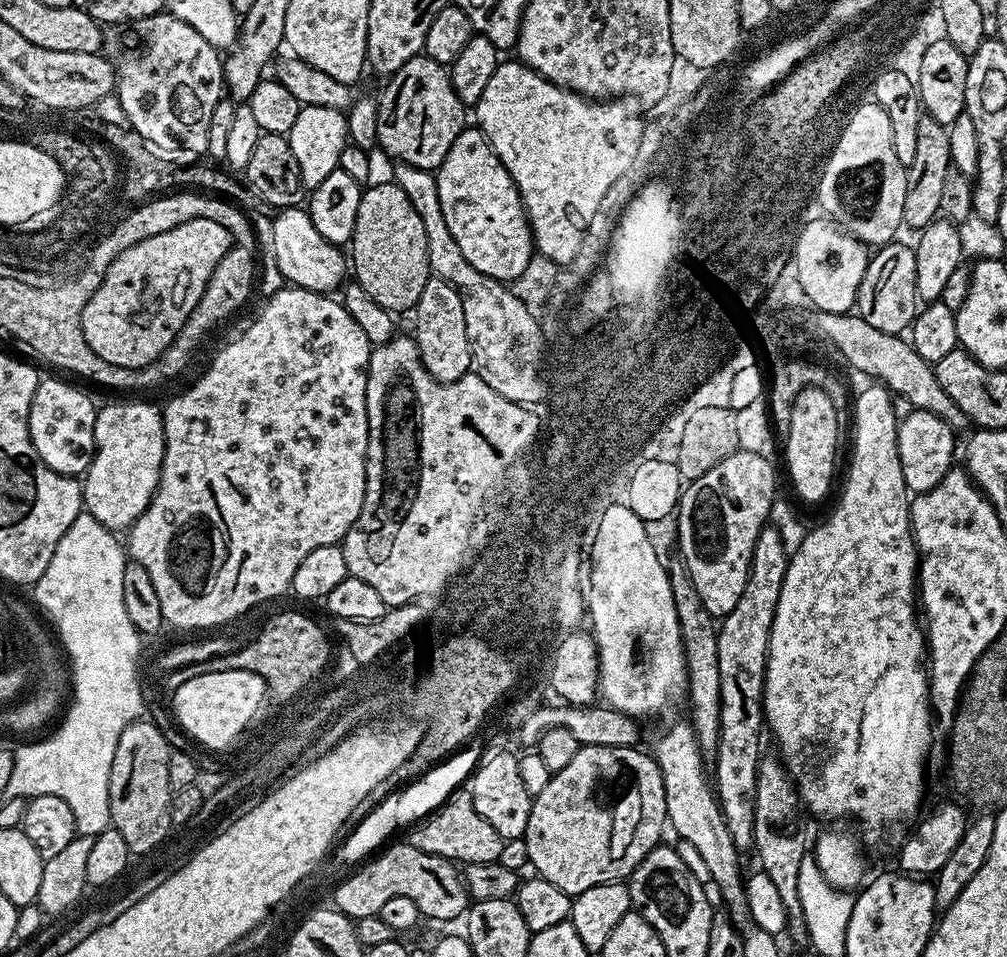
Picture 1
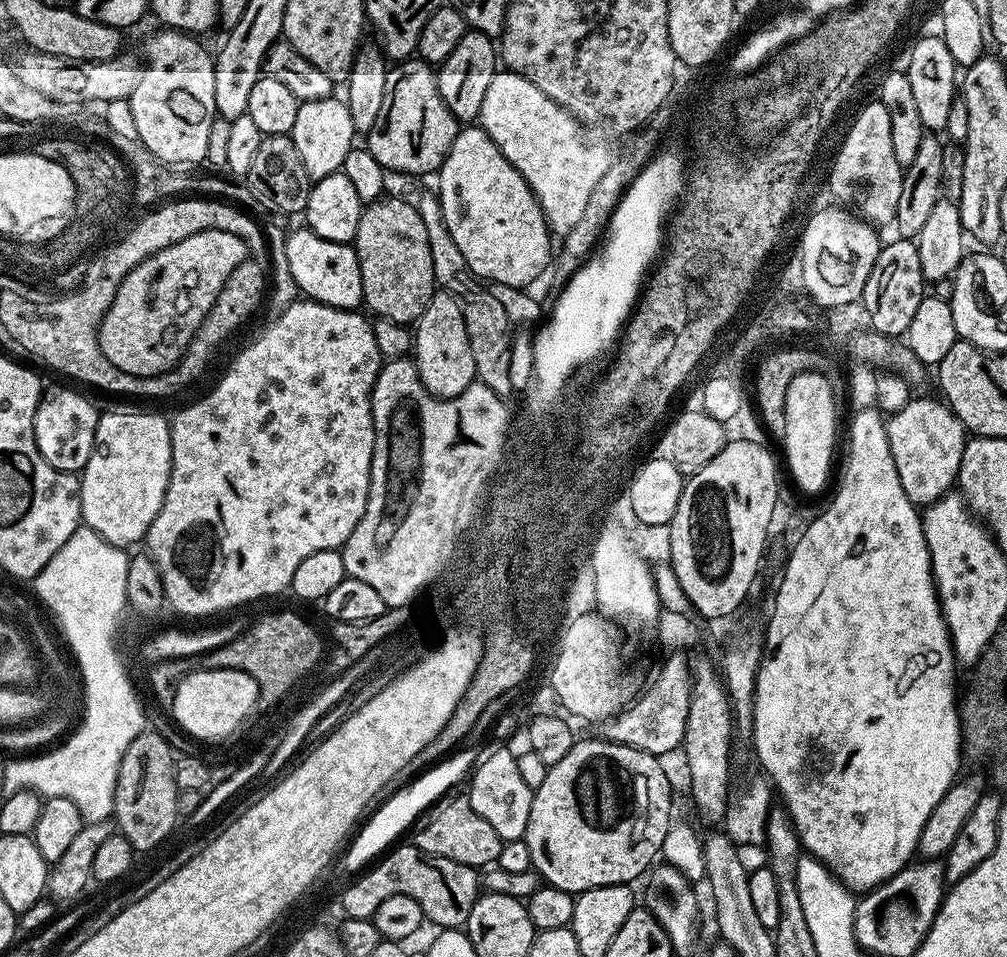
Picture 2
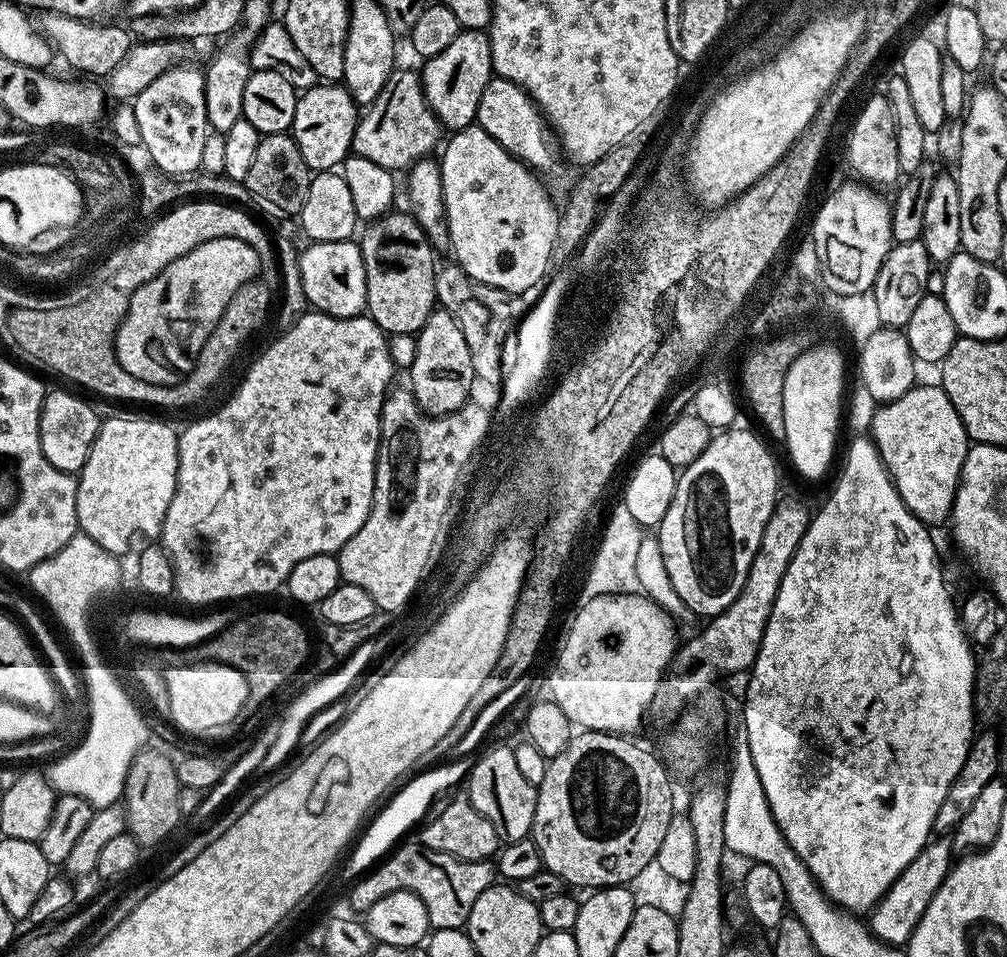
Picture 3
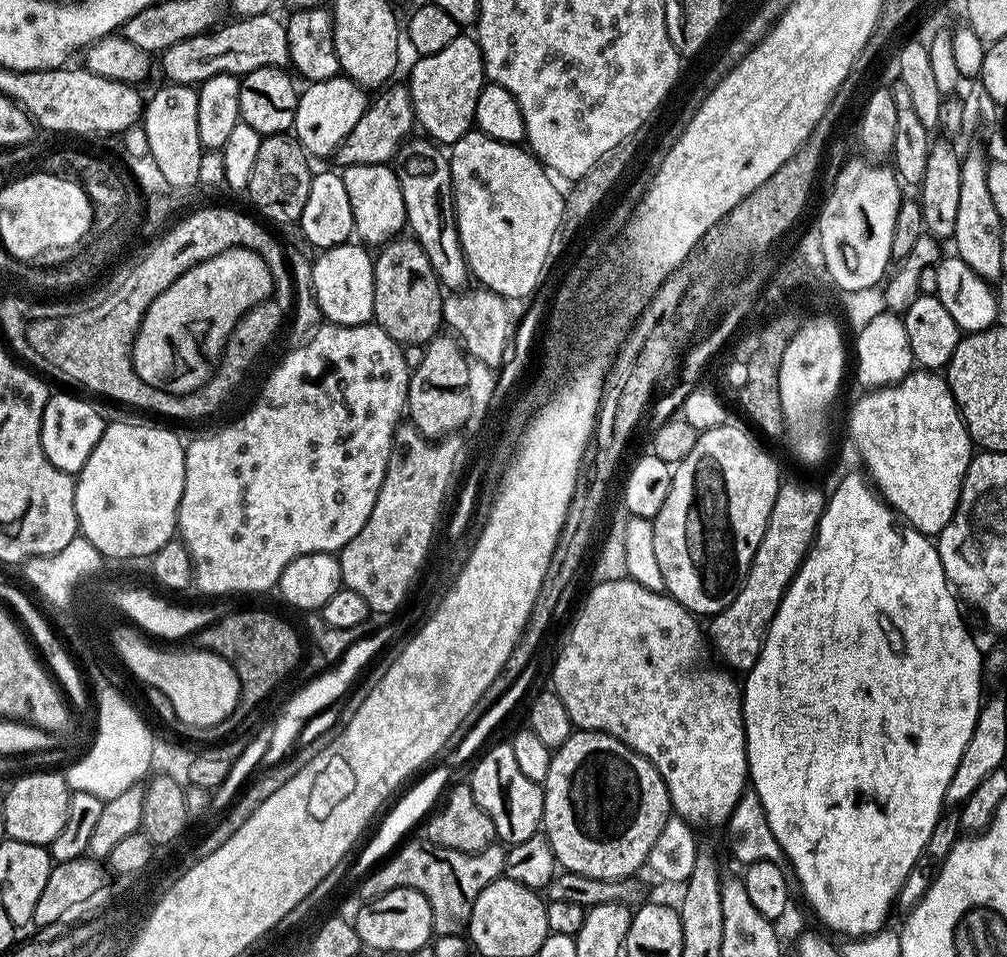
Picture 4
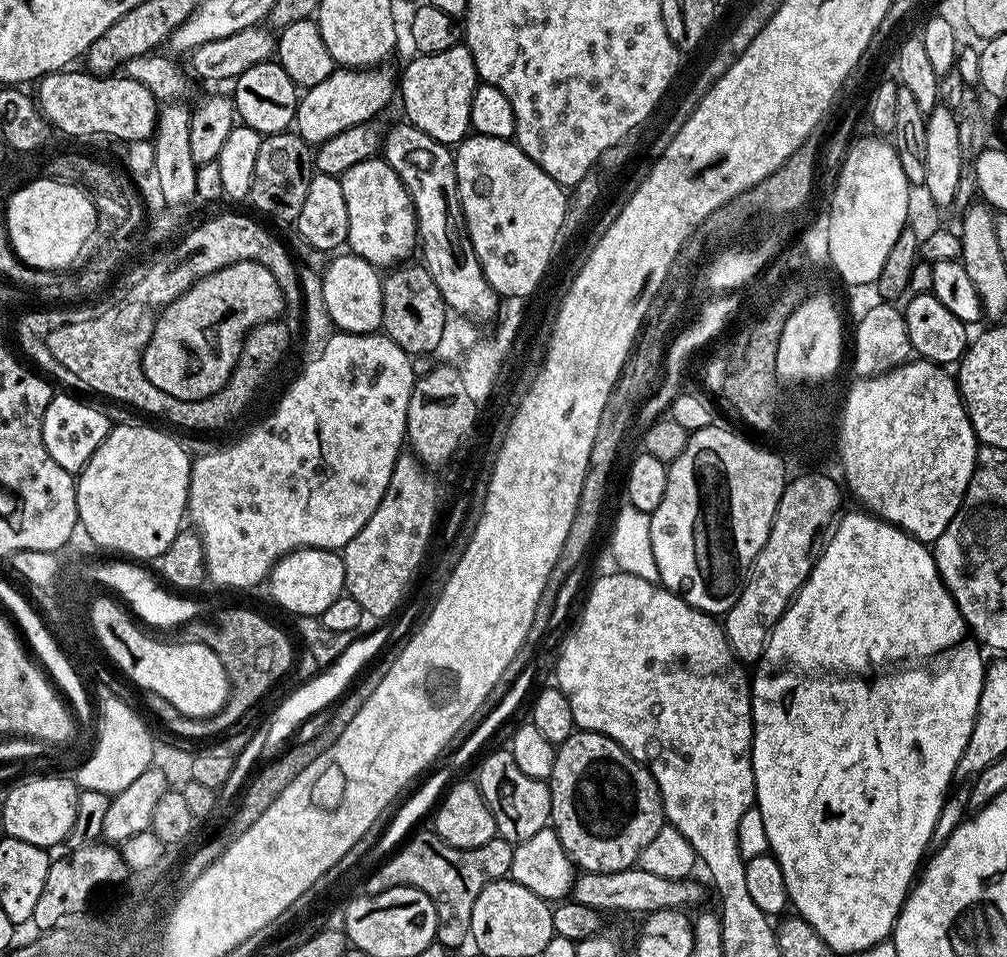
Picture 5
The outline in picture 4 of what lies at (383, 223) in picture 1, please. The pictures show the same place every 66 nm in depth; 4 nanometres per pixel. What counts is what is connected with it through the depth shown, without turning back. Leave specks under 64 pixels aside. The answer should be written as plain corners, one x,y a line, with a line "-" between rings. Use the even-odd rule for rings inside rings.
415,238
389,240
375,253
374,323
401,345
421,346
435,338
444,324
444,297
440,280
426,252

